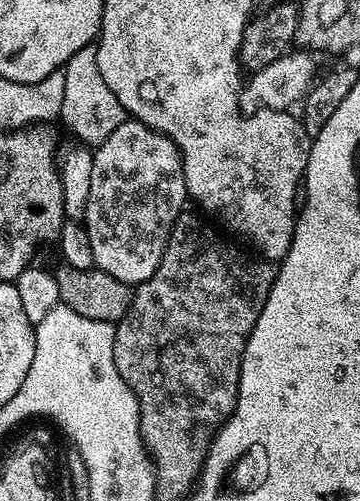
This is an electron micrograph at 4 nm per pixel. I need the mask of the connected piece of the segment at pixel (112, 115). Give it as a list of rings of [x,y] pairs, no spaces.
[[[95,44],[84,46],[63,67],[65,90],[63,93],[61,120],[75,134],[79,142],[88,147],[97,147],[126,118],[126,112],[110,87],[102,80],[98,70]]]

